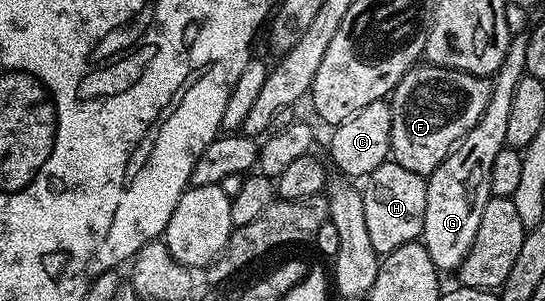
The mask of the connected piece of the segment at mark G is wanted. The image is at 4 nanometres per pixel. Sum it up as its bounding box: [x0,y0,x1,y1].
[420,37,527,272]

